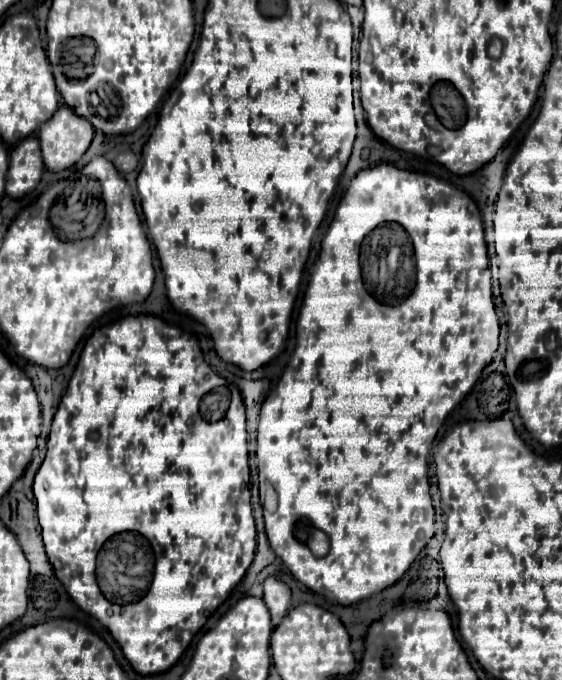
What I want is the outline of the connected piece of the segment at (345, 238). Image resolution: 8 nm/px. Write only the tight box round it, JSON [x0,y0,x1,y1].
[256,164,508,606]

